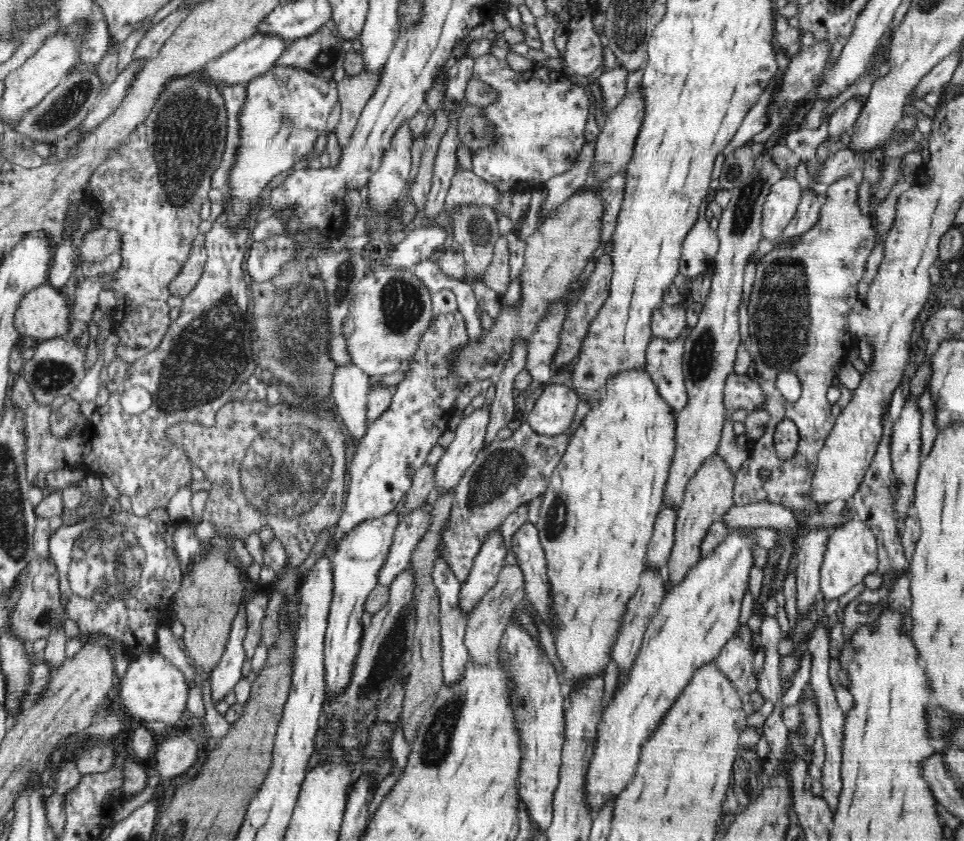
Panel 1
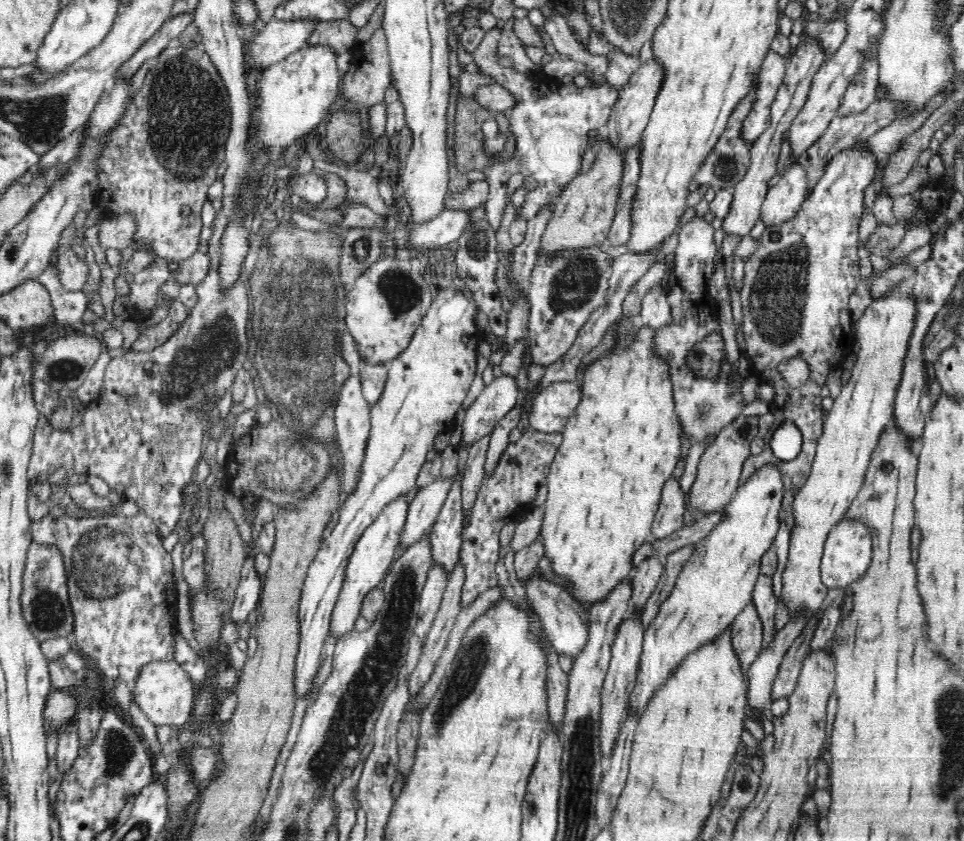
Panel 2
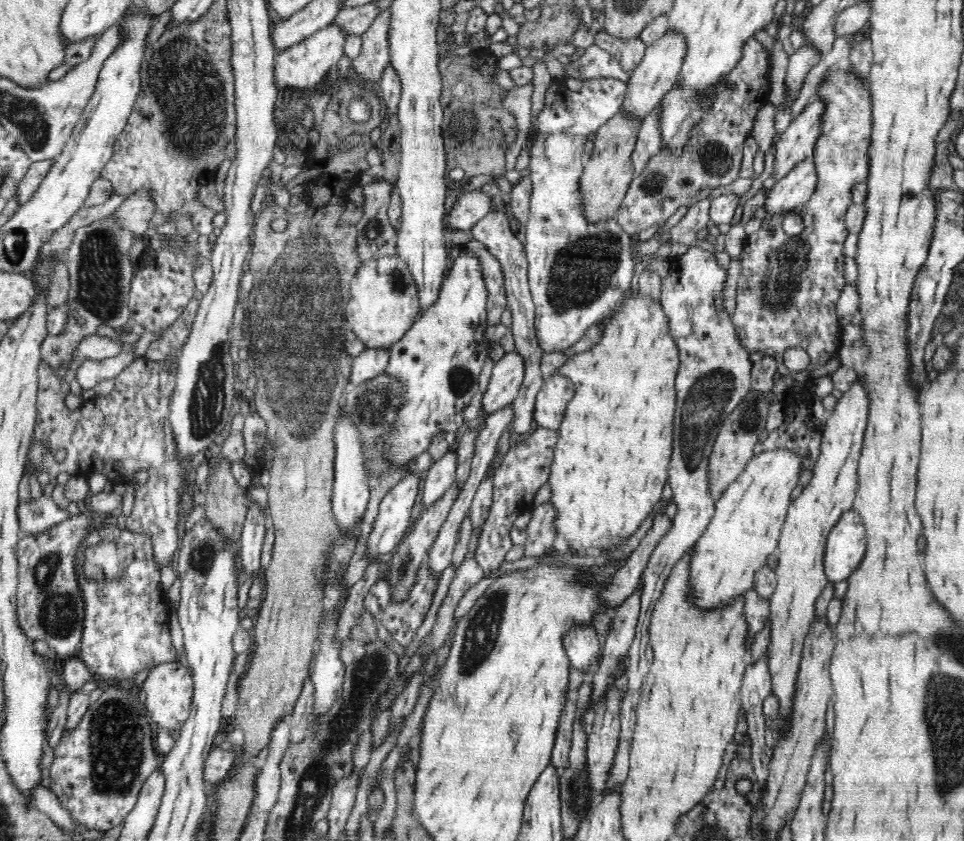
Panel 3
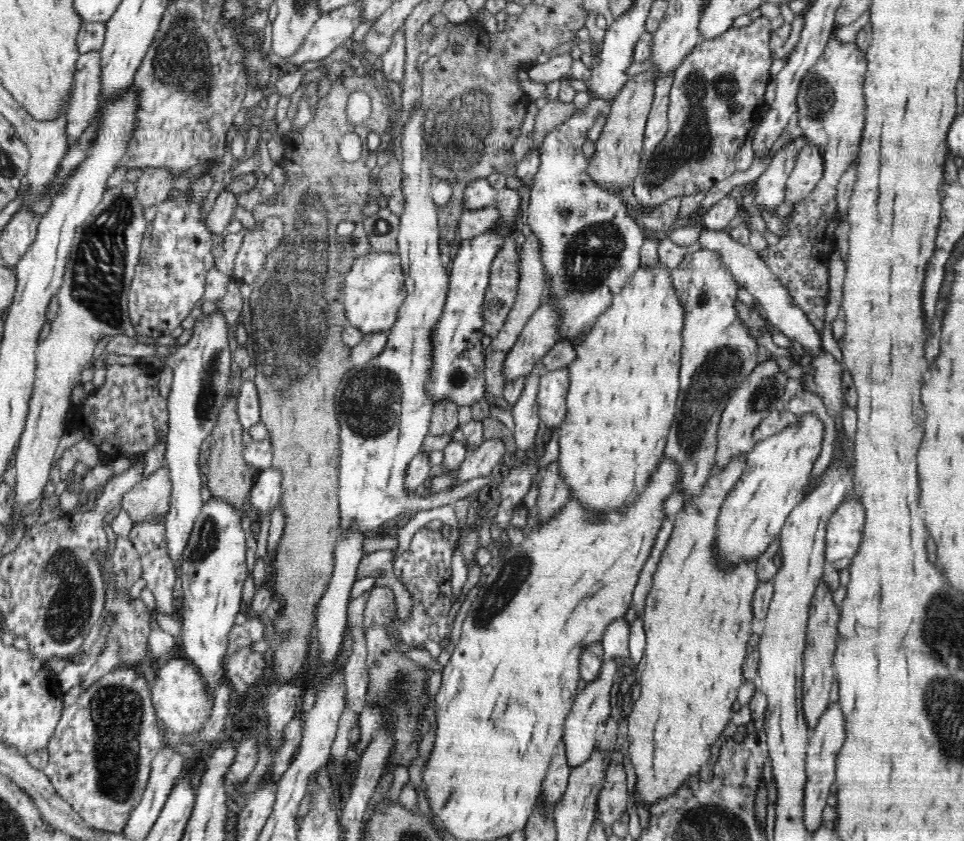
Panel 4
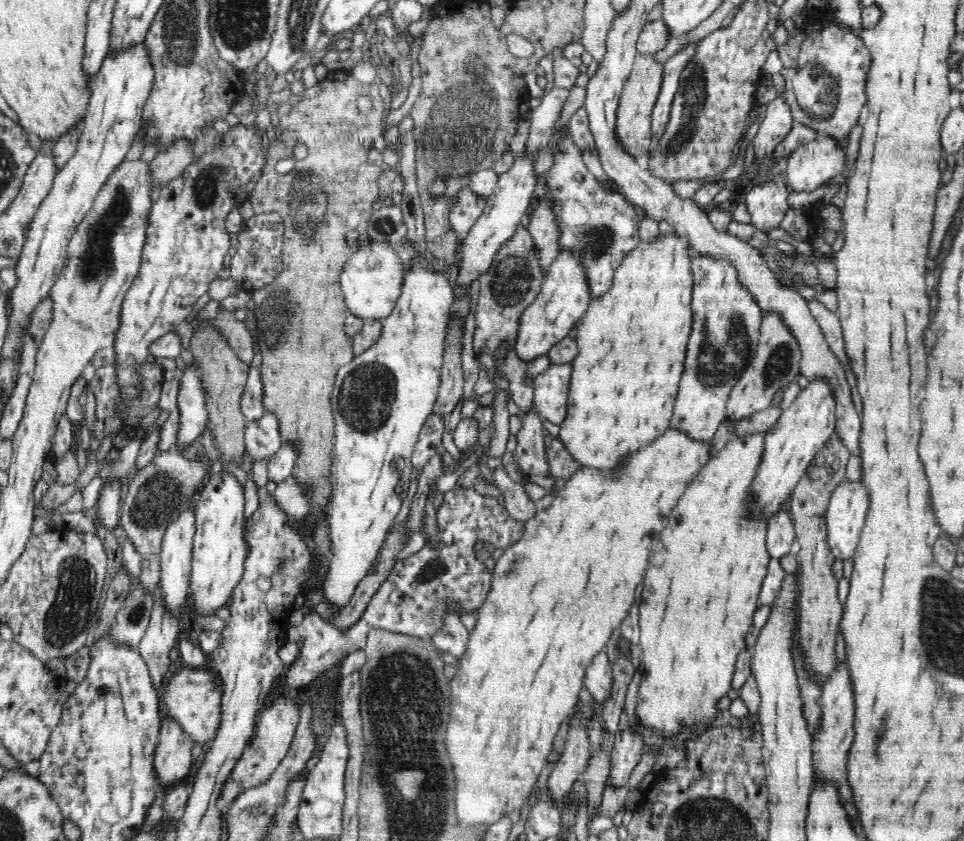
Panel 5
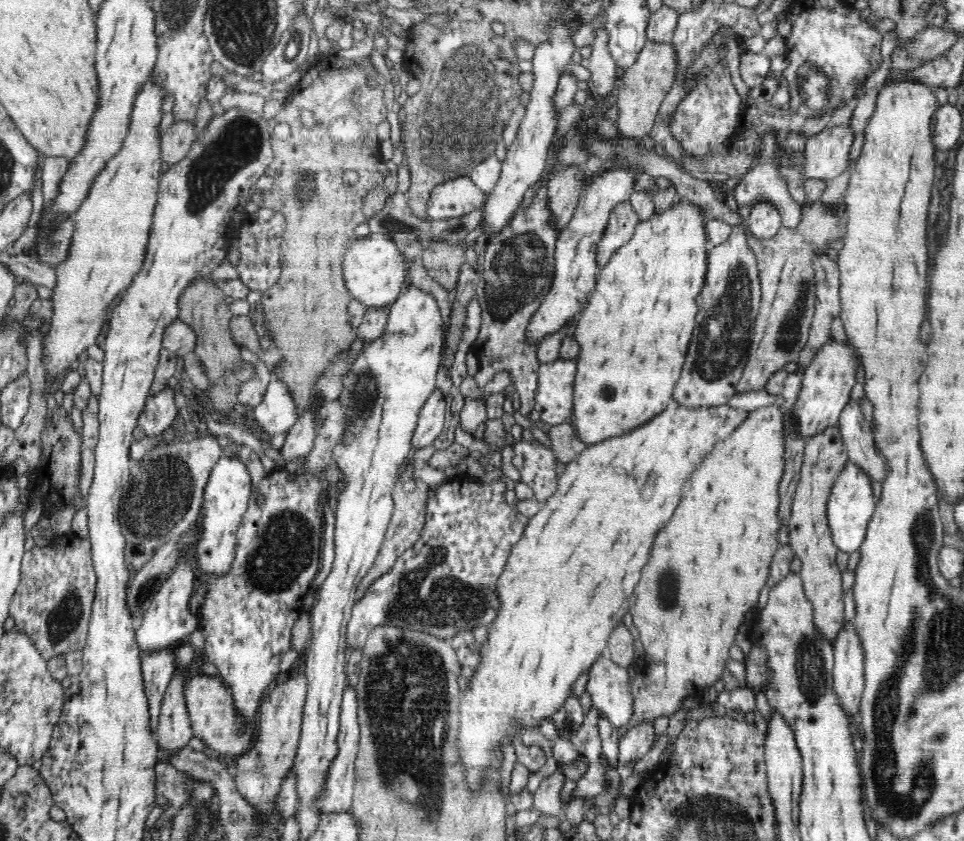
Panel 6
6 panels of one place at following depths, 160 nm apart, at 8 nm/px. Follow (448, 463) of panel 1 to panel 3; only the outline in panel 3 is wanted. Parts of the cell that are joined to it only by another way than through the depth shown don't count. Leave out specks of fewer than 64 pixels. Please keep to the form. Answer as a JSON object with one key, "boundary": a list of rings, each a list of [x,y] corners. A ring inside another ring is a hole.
{"boundary":[[[514,349],[493,366],[491,380],[483,394],[483,408],[486,418],[506,405],[512,405],[524,378],[524,357]]]}

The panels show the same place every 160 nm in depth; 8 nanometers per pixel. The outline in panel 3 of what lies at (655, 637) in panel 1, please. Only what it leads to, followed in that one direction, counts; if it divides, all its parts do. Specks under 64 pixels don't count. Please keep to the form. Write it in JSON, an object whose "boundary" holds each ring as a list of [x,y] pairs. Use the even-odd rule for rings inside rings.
{"boundary":[[[792,449],[767,450],[753,456],[746,469],[726,488],[722,498],[715,502],[715,513],[702,537],[692,548],[690,558],[691,600],[695,608],[722,609],[734,602],[734,597],[743,597],[753,589],[755,574],[762,567],[770,553],[777,552],[779,539],[787,511],[791,506],[791,494],[799,485],[802,459]]]}

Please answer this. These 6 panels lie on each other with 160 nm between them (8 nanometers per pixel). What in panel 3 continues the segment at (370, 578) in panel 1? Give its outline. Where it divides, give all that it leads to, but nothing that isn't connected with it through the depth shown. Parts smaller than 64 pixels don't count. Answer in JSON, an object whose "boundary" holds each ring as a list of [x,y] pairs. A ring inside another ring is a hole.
{"boundary":[[[409,474],[391,489],[387,489],[380,503],[378,517],[368,538],[369,564],[381,561],[378,557],[396,552],[397,546],[408,534],[410,518],[420,492],[420,476]]]}

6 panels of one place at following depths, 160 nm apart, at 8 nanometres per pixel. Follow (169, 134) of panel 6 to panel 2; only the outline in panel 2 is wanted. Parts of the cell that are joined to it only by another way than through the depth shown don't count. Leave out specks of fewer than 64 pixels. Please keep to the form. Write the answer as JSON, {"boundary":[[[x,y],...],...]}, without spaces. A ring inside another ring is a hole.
{"boundary":[[[132,213],[117,214],[105,218],[99,226],[99,243],[105,250],[115,248],[122,251],[132,244],[136,232],[136,219]]]}

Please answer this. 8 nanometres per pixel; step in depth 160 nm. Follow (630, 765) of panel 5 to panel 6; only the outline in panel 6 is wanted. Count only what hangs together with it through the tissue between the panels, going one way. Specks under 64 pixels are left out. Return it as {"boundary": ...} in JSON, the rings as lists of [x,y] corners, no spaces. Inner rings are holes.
{"boundary":[[[652,721],[629,725],[628,732],[619,742],[618,766],[638,762],[657,740]]]}

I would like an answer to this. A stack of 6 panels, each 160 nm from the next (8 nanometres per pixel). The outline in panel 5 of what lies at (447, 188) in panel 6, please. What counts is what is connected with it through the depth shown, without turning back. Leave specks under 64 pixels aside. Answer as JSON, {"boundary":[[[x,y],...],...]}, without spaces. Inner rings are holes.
{"boundary":[[[470,187],[458,191],[455,203],[449,210],[449,221],[460,240],[466,238],[478,217],[484,212],[485,202],[486,199]]]}

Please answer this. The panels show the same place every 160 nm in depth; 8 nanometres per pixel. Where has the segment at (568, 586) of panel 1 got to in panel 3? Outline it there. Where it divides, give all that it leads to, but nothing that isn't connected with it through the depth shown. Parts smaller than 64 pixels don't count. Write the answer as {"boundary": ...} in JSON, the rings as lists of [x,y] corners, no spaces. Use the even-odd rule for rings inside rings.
{"boundary":[[[639,292],[636,296],[626,297],[623,304],[617,307],[607,320],[602,323],[602,336],[595,345],[592,345],[583,353],[572,355],[556,370],[556,373],[567,376],[575,386],[574,396],[570,399],[562,424],[557,430],[558,438],[549,476],[552,489],[551,502],[554,504],[556,513],[558,513],[554,527],[557,535],[564,538],[568,550],[571,552],[575,552],[580,556],[586,554],[597,555],[603,551],[600,548],[621,546],[622,542],[626,542],[639,529],[645,518],[649,516],[652,510],[657,508],[658,503],[662,500],[662,492],[664,492],[664,486],[668,482],[670,456],[672,456],[673,422],[676,410],[675,378],[678,369],[678,345],[676,345],[674,337],[670,335],[668,317],[662,311],[661,301],[654,301],[654,299]]]}

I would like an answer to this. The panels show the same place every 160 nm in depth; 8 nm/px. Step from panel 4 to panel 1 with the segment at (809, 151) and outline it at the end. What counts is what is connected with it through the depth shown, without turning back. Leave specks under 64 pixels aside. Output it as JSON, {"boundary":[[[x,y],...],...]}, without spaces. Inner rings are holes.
{"boundary":[[[782,177],[775,182],[763,204],[761,231],[774,245],[780,241],[783,230],[794,218],[802,188],[795,178]]]}

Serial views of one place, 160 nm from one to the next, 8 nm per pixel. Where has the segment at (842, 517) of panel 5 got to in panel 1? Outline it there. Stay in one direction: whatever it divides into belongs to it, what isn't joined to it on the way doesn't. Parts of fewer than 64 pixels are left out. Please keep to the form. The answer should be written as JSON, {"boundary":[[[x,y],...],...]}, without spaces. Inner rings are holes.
{"boundary":[[[857,517],[851,519],[831,532],[828,538],[819,572],[821,595],[826,602],[838,599],[860,584],[868,574],[877,573],[878,565],[875,535]]]}

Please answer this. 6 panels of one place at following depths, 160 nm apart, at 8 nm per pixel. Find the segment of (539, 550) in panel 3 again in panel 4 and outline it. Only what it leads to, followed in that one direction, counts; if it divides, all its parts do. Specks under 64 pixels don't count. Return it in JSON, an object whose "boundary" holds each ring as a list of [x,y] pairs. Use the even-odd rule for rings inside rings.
{"boundary":[[[552,463],[546,469],[537,499],[539,520],[537,524],[552,520],[556,513],[566,506],[571,498],[571,487],[562,480],[558,463]]]}

